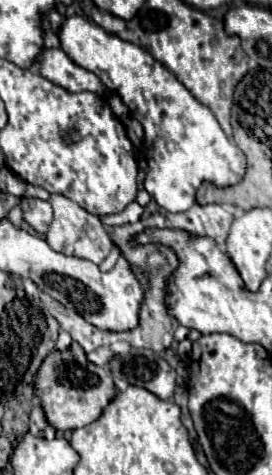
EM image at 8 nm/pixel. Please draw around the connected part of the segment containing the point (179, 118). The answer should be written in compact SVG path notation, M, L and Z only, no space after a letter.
M69 16L65 18L61 32L59 32L61 48L65 54L79 66L91 70L101 78L101 82L111 90L117 92L123 104L129 108L131 116L141 122L145 136L145 158L147 158L147 176L145 176L145 190L155 198L155 202L167 212L185 212L195 204L195 192L201 188L203 182L211 182L217 188L229 188L239 184L247 174L247 158L245 154L229 142L225 132L221 130L213 112L203 106L179 80L177 76L167 70L159 60L155 60L145 48L125 42L115 34L109 34L101 26L91 24L83 16Z

